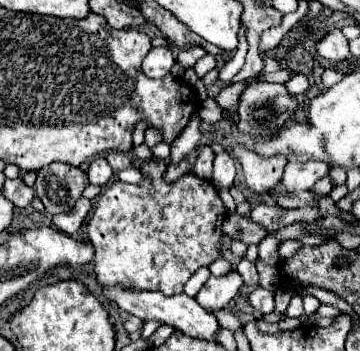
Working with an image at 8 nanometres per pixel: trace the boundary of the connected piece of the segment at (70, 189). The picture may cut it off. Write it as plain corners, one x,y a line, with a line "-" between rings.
50,163
38,171
36,195
42,199
48,213
64,213
72,209
72,203
82,195
88,185
88,177
80,167
68,163

